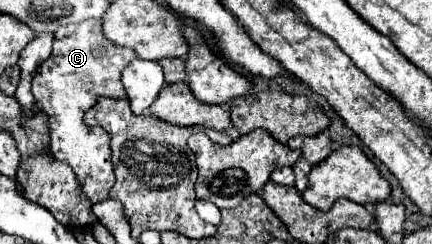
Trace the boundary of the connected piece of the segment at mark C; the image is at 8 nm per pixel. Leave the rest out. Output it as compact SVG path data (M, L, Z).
M89 20L57 30L53 52L41 64L37 78L33 78L33 96L37 108L49 120L51 154L59 162L73 168L81 192L91 204L109 198L109 190L115 184L115 172L111 164L109 134L103 128L87 128L83 122L85 110L95 104L95 98L125 98L121 84L121 70L133 60L133 50L121 50L105 42L101 34L101 20Z

